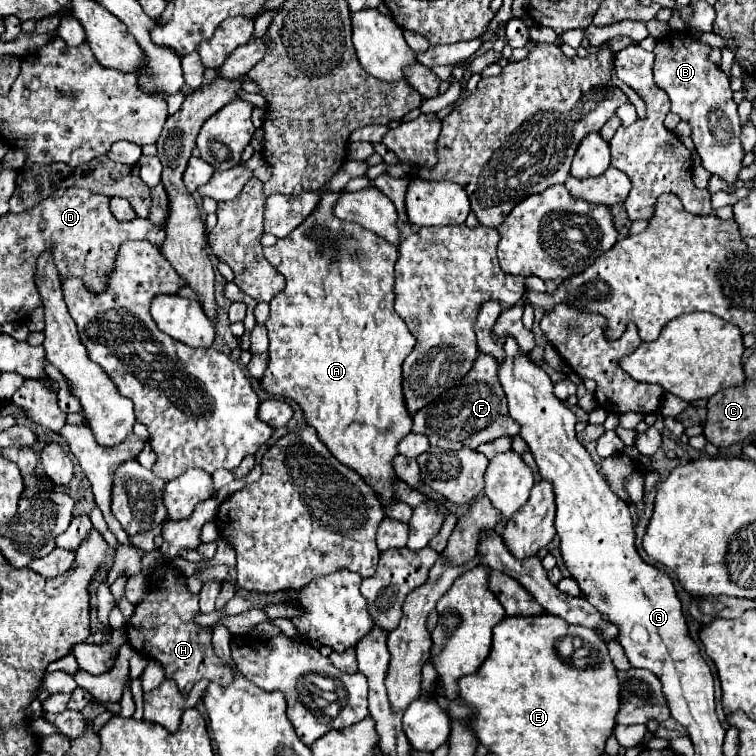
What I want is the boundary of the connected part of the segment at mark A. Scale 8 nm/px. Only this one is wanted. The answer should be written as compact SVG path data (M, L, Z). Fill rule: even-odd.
M323 190L321 192L321 202L317 204L317 210L313 210L313 214L309 214L309 218L305 218L305 222L301 226L297 226L297 230L293 230L289 236L277 240L277 244L265 248L265 258L285 276L287 286L281 294L277 294L269 304L271 304L271 316L267 320L267 332L269 332L269 366L261 378L261 388L271 394L271 396L289 396L291 400L295 400L301 408L303 414L307 418L307 422L317 430L321 442L331 450L331 454L341 460L345 466L353 468L355 472L359 472L369 486L377 492L377 496L381 498L383 504L389 504L393 500L393 490L391 490L391 480L393 480L393 466L391 460L397 454L397 442L407 436L411 432L411 416L405 408L403 402L403 392L401 392L401 364L405 360L405 356L413 350L415 346L415 338L409 332L409 328L405 326L405 322L401 318L397 318L397 312L393 310L395 304L395 292L393 292L393 282L395 282L395 262L399 258L399 252L393 244L381 240L379 236L375 236L373 232L365 230L363 226L357 226L355 222L345 222L339 220L333 214L333 202L337 202L339 192L329 192Z

